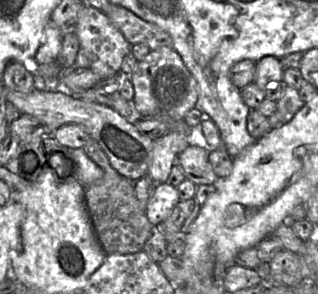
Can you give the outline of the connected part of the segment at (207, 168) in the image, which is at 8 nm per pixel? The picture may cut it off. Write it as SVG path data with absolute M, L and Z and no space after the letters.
M188 146L177 155L176 163L182 168L186 179L196 185L213 184L218 179L209 161L209 151L203 147Z

